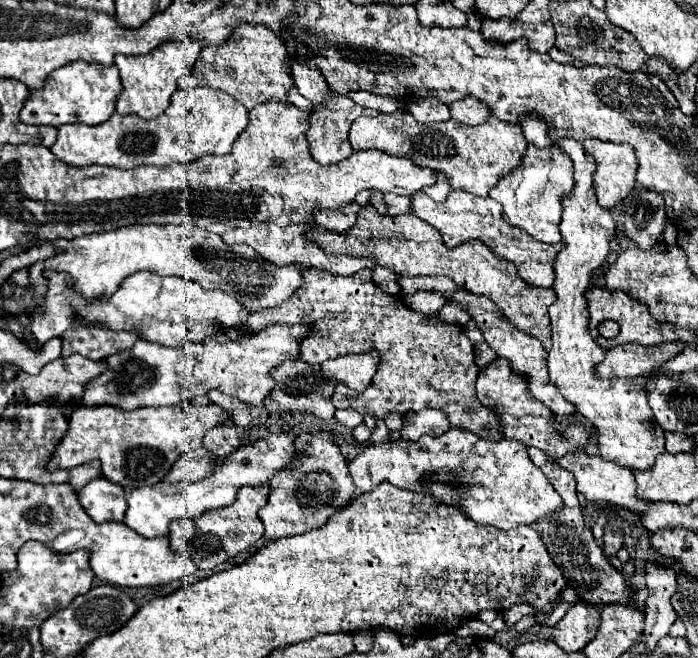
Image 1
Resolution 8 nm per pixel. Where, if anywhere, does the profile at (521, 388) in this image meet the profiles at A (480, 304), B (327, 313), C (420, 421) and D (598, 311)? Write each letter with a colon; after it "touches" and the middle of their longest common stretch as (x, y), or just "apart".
A: touches (528, 382)
B: touches (479, 400)
C: apart
D: apart

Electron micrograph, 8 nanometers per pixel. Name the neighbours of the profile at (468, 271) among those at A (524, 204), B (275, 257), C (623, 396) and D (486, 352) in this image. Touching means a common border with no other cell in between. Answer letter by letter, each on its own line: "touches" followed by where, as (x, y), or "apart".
A: apart
B: touches (334, 254)
C: touches (550, 318)
D: apart

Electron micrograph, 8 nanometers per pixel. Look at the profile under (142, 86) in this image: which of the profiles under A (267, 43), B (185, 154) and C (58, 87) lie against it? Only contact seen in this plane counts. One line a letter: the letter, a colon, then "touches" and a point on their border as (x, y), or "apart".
A: touches (196, 60)
B: touches (148, 118)
C: touches (121, 83)

